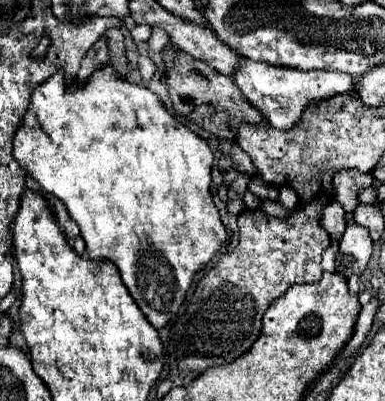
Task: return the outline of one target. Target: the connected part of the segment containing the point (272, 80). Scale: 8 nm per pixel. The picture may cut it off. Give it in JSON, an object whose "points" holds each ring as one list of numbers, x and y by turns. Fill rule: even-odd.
{"points":[[238,59,238,67,232,75,236,87,242,91,244,99,250,101,274,129,290,129,300,121,304,107,318,99,328,99,338,93,352,91,352,77,346,73,332,73,332,71,298,71,288,67,278,67,262,61,252,59]]}

